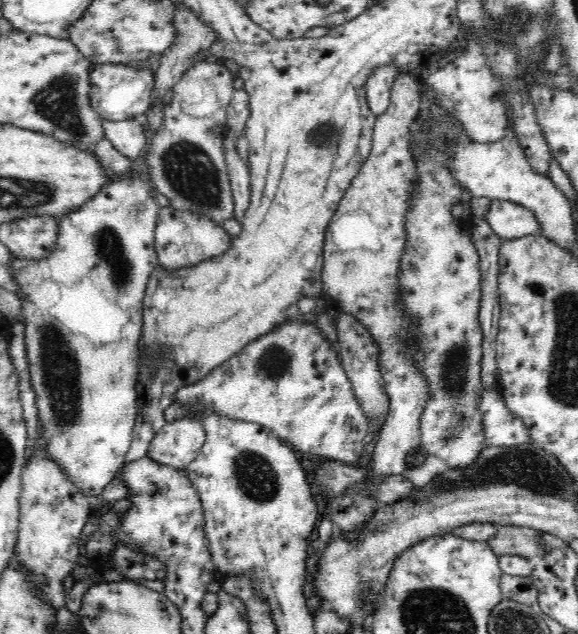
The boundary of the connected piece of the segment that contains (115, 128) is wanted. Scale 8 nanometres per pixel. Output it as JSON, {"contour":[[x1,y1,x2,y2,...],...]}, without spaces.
{"contour":[[141,118,125,119,125,121,102,120,106,139,121,155,132,162,142,155,143,149,149,146,149,134]]}

